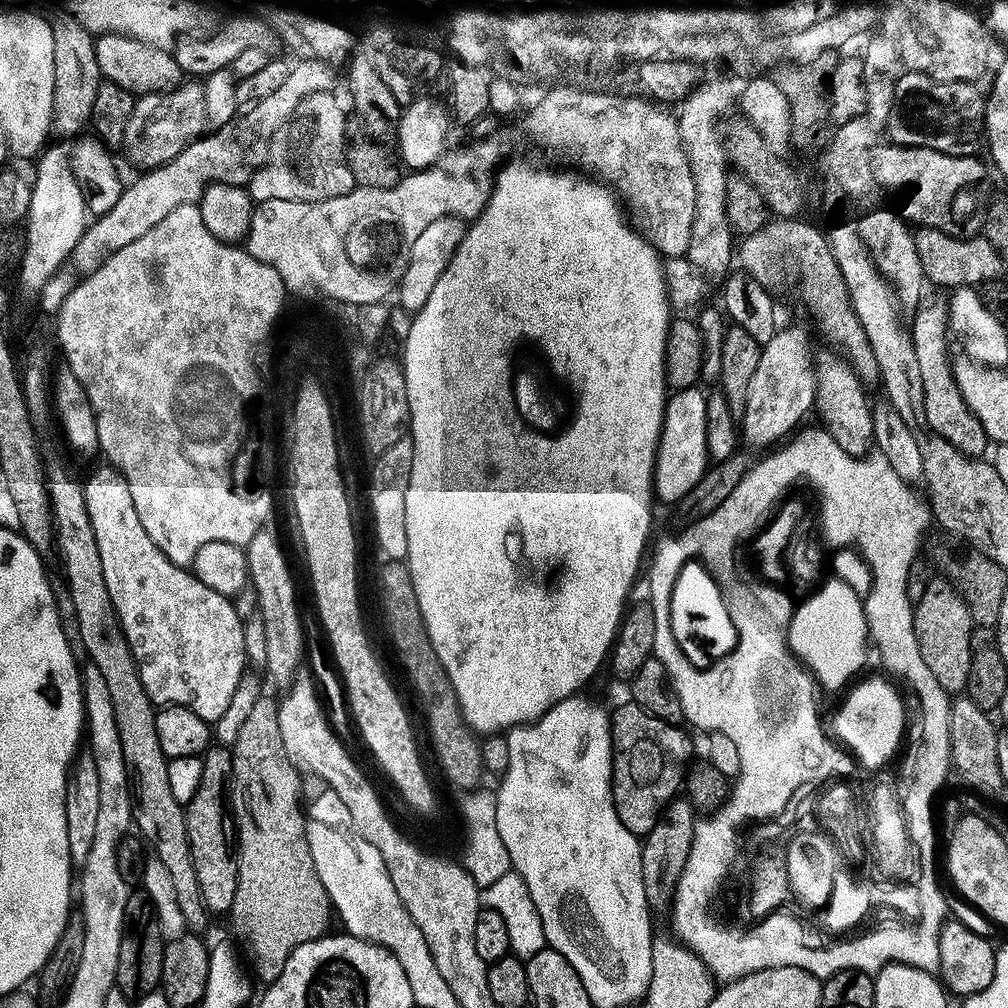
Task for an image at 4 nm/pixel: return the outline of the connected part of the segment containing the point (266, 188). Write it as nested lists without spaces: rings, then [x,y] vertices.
[[[311,93],[301,101],[297,112],[286,122],[281,132],[270,146],[270,154],[265,164],[258,169],[246,185],[246,191],[253,201],[286,198],[287,200],[325,200],[338,198],[357,187],[349,159],[350,135],[348,136],[348,116],[340,105],[337,93]]]

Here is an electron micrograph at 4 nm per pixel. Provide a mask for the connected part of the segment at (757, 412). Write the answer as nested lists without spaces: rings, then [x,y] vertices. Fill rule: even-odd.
[[[788,328],[777,331],[770,342],[762,345],[758,367],[754,369],[754,378],[750,378],[750,386],[746,390],[746,402],[744,410],[738,420],[738,428],[742,433],[742,440],[748,444],[753,444],[756,448],[764,448],[767,444],[775,445],[783,441],[788,431],[803,418],[807,412],[811,413],[814,408],[816,398],[816,374],[814,371],[813,353],[808,353],[808,336],[804,332],[799,332],[796,328]]]

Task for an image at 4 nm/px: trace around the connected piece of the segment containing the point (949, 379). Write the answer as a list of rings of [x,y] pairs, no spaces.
[[[921,303],[915,309],[916,317],[910,325],[910,335],[916,348],[919,373],[922,378],[922,420],[928,423],[928,428],[943,443],[954,446],[964,456],[980,458],[989,451],[988,435],[982,430],[978,418],[966,406],[960,391],[956,386],[956,379],[952,376],[952,364],[948,360],[948,310],[943,303]]]

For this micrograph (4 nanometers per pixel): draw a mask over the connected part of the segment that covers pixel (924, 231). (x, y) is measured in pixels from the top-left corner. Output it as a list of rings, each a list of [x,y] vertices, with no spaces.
[[[920,228],[915,233],[918,262],[922,264],[925,281],[929,285],[937,284],[940,288],[976,288],[987,286],[1001,279],[1000,271],[1006,266],[998,258],[998,254],[988,239],[982,234],[967,238],[950,236],[933,228]]]

